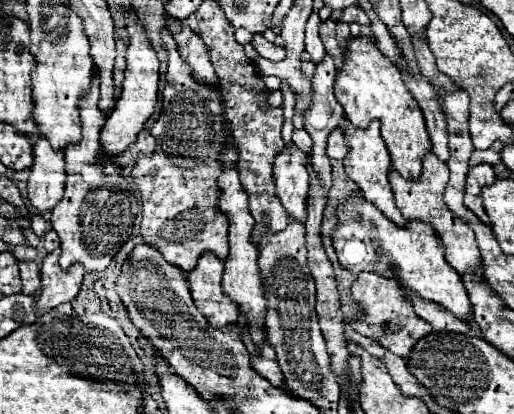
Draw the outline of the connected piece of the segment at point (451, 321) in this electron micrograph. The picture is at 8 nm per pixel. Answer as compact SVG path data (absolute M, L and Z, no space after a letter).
M407 289L407 293L411 295L413 299L413 307L415 307L415 313L425 319L433 331L447 331L447 333L469 333L469 325L461 319L457 319L455 315L451 315L445 307L433 303L433 301L425 301L421 297L417 297L413 291Z

